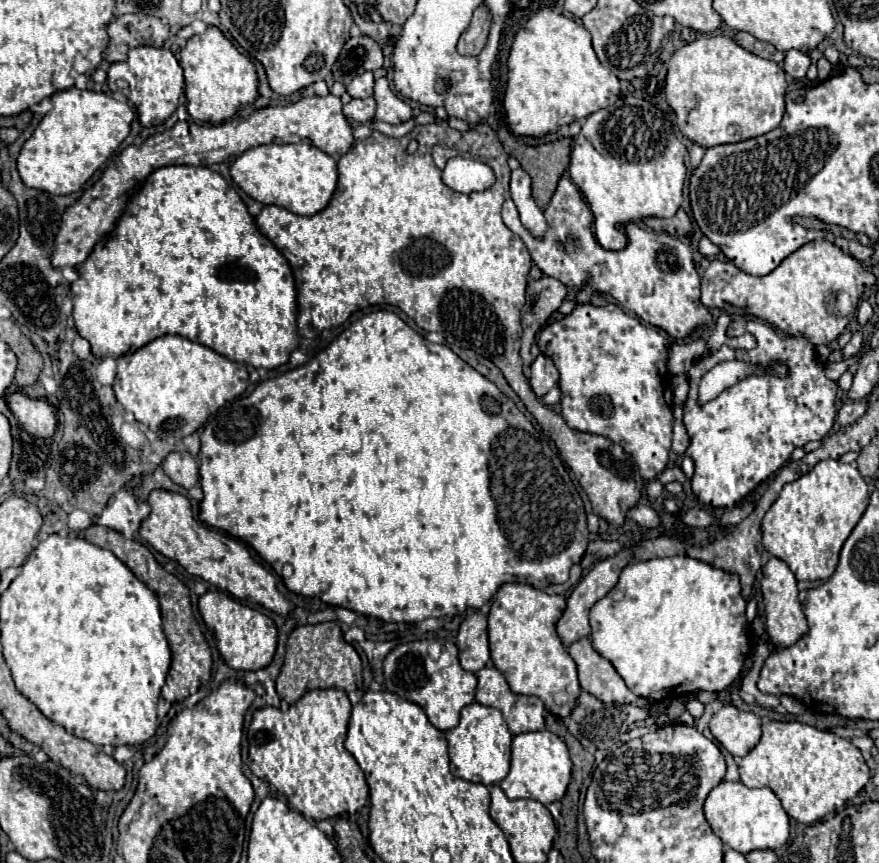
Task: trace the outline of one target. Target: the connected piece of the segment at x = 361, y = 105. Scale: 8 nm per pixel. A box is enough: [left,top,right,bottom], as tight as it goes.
[344,98,376,124]

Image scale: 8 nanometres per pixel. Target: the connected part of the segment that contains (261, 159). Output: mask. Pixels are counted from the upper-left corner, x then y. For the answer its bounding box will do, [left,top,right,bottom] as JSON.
[230,142,336,216]

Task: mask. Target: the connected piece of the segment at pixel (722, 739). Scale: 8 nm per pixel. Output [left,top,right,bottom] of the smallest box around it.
[710,704,760,756]

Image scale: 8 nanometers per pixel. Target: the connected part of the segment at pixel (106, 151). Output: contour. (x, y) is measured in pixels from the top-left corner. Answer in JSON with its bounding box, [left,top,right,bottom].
[18,88,134,194]

